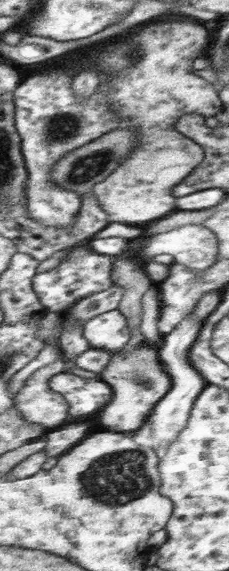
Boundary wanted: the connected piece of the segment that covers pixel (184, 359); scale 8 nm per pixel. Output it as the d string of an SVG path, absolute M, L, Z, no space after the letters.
M184 317L174 329L172 333L164 334L164 349L160 351L160 357L164 357L164 367L168 369L168 373L172 377L172 390L168 392L162 400L159 401L160 405L156 405L156 413L152 413L150 427L152 427L152 435L156 435L158 439L162 439L160 447L169 447L172 445L190 417L190 411L194 407L196 398L201 395L201 392L206 387L206 379L202 374L190 363L190 347L194 345L196 338L200 331L200 325L192 319L192 317Z

